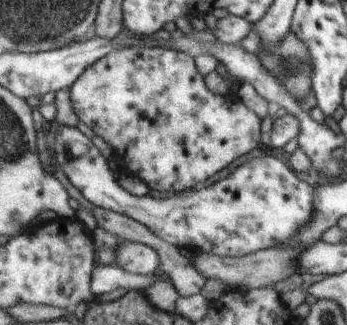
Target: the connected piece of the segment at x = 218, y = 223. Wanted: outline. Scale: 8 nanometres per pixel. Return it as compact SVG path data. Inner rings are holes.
M57 127L52 155L61 173L85 200L141 223L157 239L178 250L189 245L195 251L211 255L243 257L255 250L275 248L313 217L313 185L299 180L279 157L269 153L243 162L207 187L185 189L167 198L136 196L125 191L113 177L107 161L77 128Z

